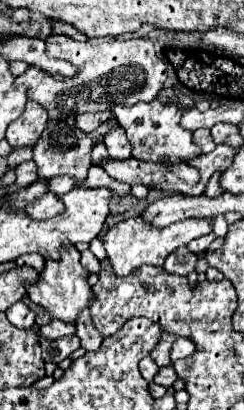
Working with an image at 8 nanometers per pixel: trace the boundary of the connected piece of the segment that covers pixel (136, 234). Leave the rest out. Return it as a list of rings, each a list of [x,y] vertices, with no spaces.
[[[129,218],[129,220],[123,220],[123,222],[115,224],[113,228],[109,228],[107,234],[103,236],[103,244],[107,250],[107,258],[113,266],[113,274],[119,278],[125,278],[125,274],[131,274],[133,270],[141,268],[143,264],[161,268],[165,258],[173,250],[177,250],[179,246],[185,246],[193,238],[209,234],[209,232],[211,232],[209,220],[181,220],[181,222],[165,226],[165,228],[151,228],[145,222],[141,222],[141,218]]]

